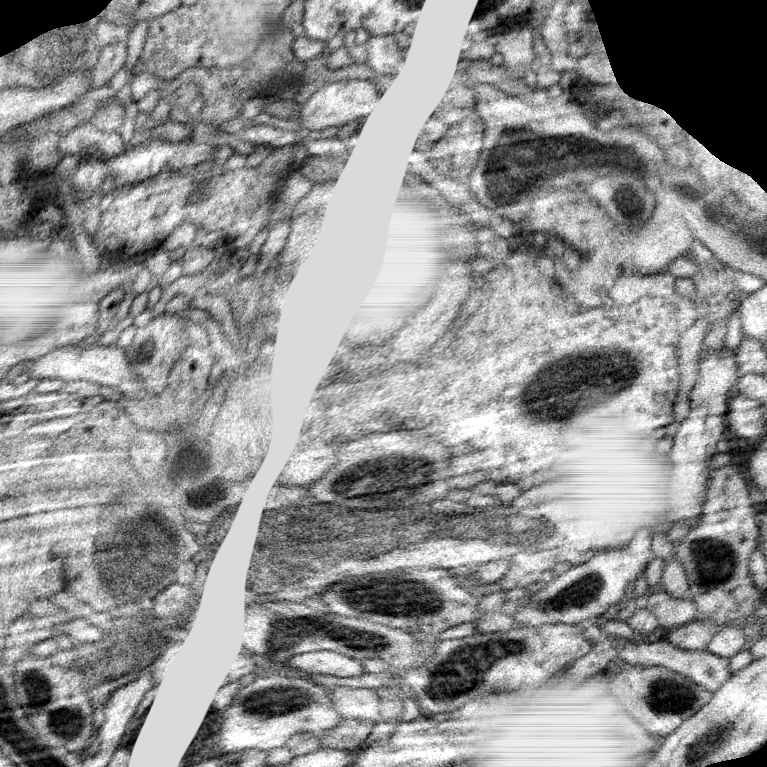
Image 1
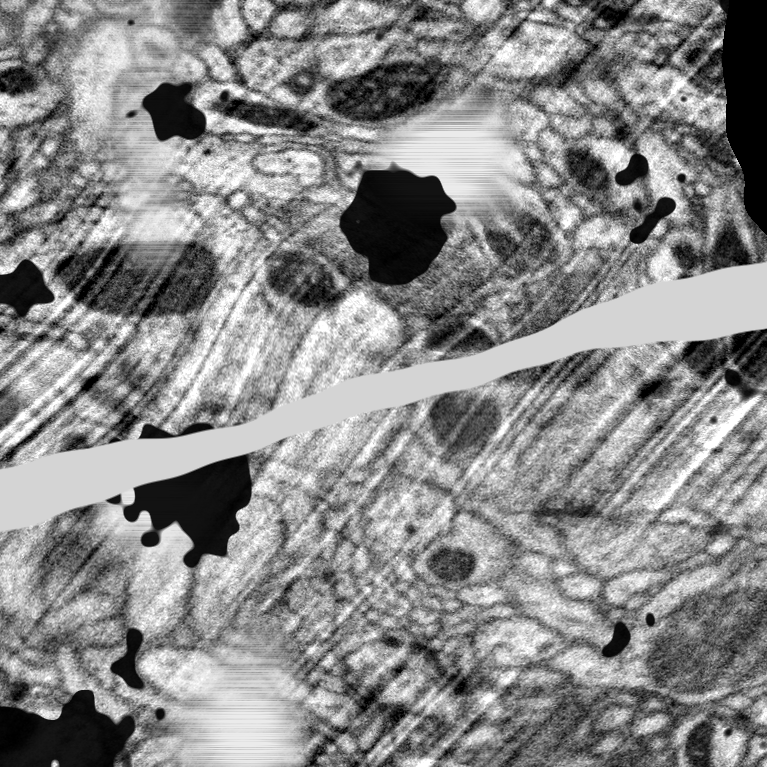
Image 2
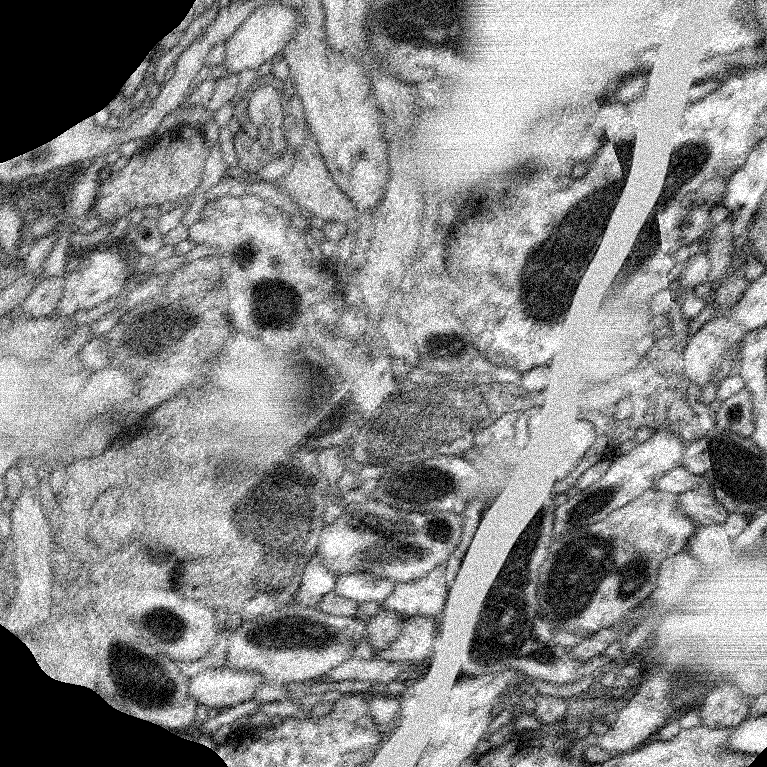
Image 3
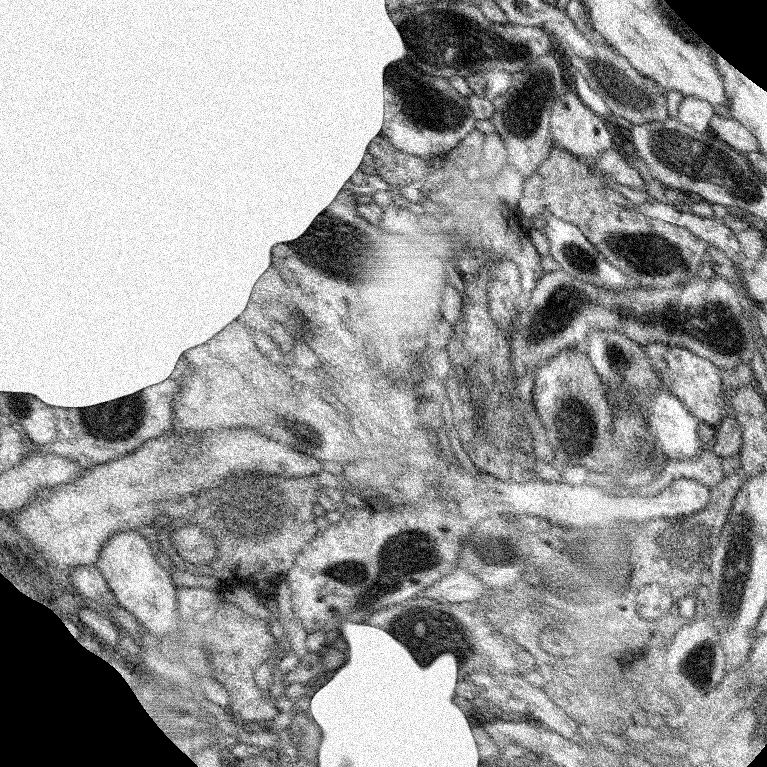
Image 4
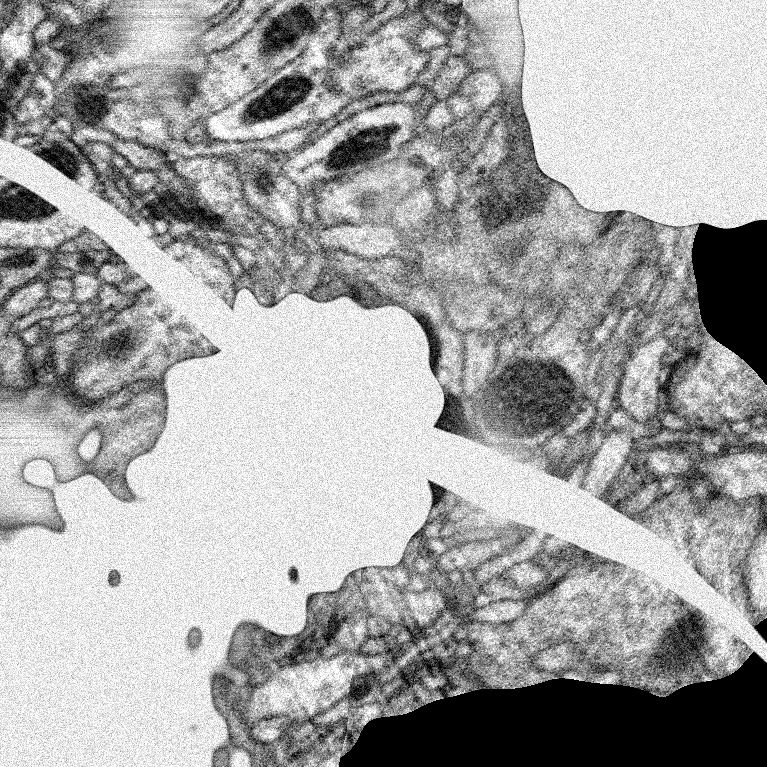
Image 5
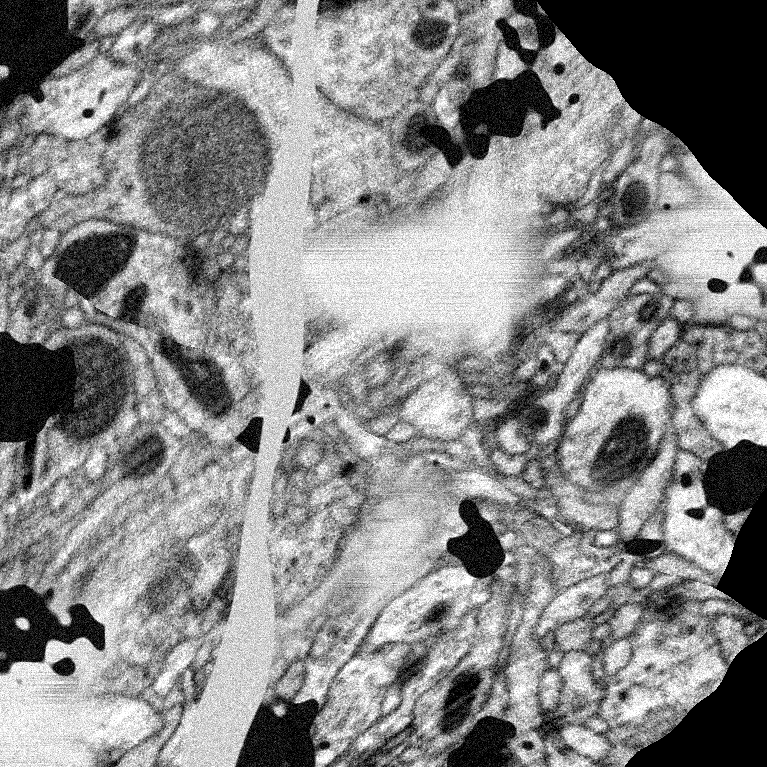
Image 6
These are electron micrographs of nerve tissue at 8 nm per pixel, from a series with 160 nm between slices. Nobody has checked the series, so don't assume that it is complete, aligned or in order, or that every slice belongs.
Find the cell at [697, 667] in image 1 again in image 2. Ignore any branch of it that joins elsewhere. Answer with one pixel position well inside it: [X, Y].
[220, 67]

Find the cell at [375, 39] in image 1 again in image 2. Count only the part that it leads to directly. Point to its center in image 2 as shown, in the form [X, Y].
[102, 662]

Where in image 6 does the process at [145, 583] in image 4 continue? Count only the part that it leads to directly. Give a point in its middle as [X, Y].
[74, 106]

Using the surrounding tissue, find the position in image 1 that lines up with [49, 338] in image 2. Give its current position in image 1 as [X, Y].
[635, 277]

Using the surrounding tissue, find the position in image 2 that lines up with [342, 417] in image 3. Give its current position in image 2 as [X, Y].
[450, 335]

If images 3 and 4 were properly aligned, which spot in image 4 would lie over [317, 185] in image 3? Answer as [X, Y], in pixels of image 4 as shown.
[299, 501]

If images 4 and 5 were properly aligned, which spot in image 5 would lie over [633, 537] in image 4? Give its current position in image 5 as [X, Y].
[497, 156]

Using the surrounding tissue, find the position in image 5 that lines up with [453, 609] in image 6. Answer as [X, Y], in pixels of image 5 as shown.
[272, 88]

